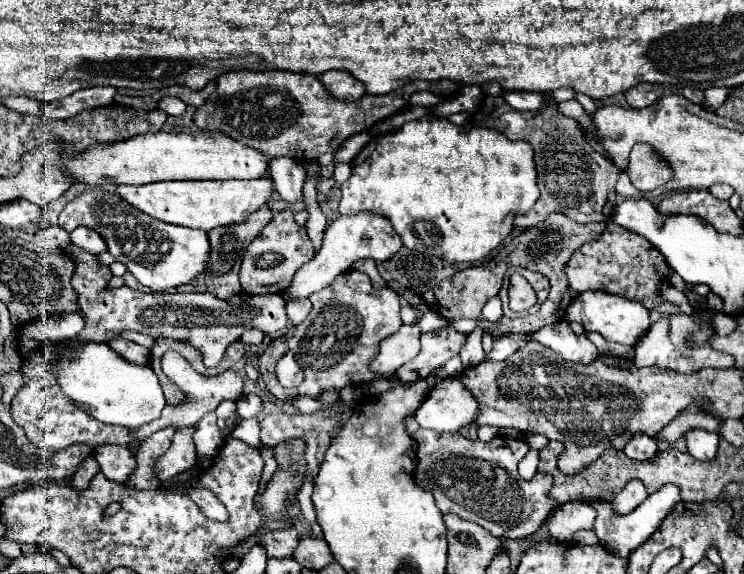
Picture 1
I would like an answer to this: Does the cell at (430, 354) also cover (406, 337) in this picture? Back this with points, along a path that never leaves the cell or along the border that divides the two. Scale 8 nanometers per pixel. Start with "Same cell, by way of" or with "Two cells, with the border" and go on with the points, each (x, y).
Two cells, with the border (394, 376), (396, 370), (399, 370), (404, 364), (406, 364), (406, 362), (411, 362), (420, 353), (421, 333)

